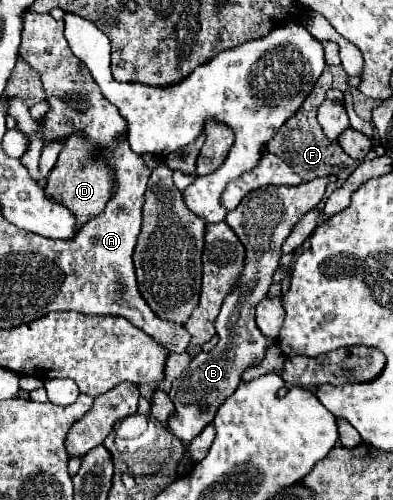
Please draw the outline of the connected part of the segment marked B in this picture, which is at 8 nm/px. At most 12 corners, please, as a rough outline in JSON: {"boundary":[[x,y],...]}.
{"boundary":[[333,176],[257,188],[225,220],[245,246],[211,352],[173,380],[169,428],[213,422],[273,344],[255,324],[285,238]]}

